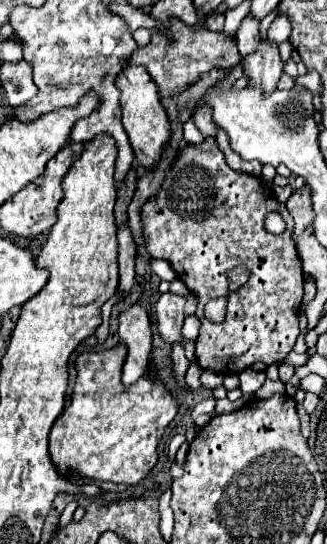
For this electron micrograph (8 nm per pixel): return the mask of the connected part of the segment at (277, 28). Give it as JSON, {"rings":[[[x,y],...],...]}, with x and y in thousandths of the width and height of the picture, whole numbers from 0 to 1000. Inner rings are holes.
{"rings":[[[847,29],[820,53],[817,72],[826,77],[856,81],[881,74],[887,59],[890,44],[878,29]]]}

